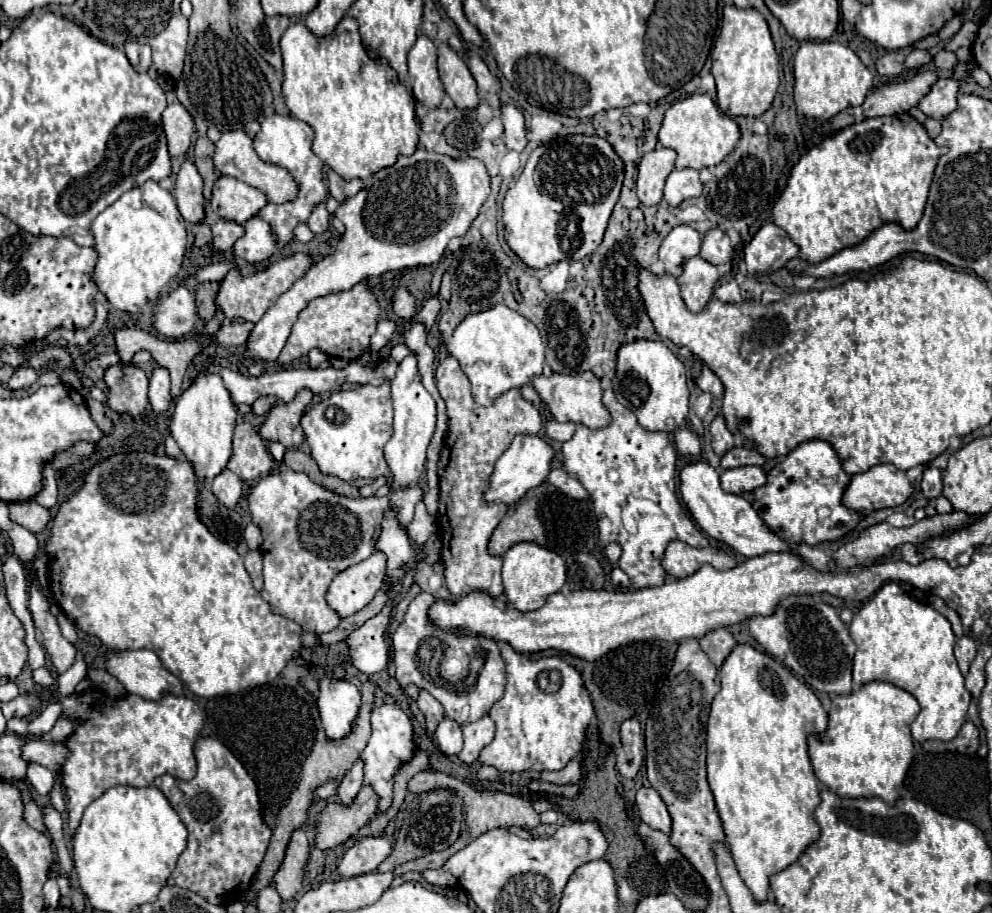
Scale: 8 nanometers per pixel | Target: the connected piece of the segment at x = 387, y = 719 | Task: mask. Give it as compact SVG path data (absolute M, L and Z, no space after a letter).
M384 703L372 711L372 735L360 759L364 761L364 785L370 785L378 795L378 813L390 809L392 805L392 787L394 777L402 765L406 765L416 753L414 731L408 715L402 711L398 703Z

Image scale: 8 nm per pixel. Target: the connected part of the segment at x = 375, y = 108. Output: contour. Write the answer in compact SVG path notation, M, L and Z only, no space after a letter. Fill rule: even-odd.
M346 15L334 33L324 39L316 39L304 25L292 23L280 39L282 59L284 59L284 83L282 95L290 113L306 121L316 137L312 151L340 177L344 179L370 179L376 171L386 169L396 163L400 155L412 155L418 147L420 121L416 117L416 101L410 89L398 79L396 71L388 65L384 57L372 57L362 43L358 33L358 23Z

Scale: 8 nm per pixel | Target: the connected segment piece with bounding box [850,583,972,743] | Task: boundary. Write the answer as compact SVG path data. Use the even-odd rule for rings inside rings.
M886 583L884 587L878 589L854 615L850 623L850 637L856 643L856 653L854 653L854 665L852 665L852 681L854 687L860 687L868 681L886 681L892 683L910 695L916 697L920 703L920 713L910 725L912 737L916 741L928 741L928 739L938 739L938 741L950 741L956 737L960 727L966 721L966 711L970 705L972 695L964 687L964 677L958 671L958 663L954 657L954 643L956 637L952 633L950 621L938 613L934 607L920 603L906 595L898 583Z

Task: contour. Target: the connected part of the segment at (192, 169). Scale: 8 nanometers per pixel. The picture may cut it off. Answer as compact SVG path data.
M186 159L178 171L174 197L182 217L188 223L202 223L206 219L202 197L202 175L198 173L194 161L190 159Z

